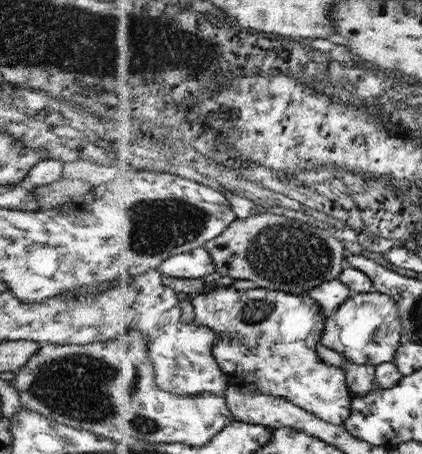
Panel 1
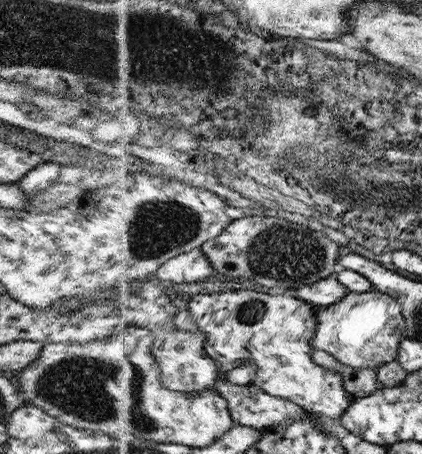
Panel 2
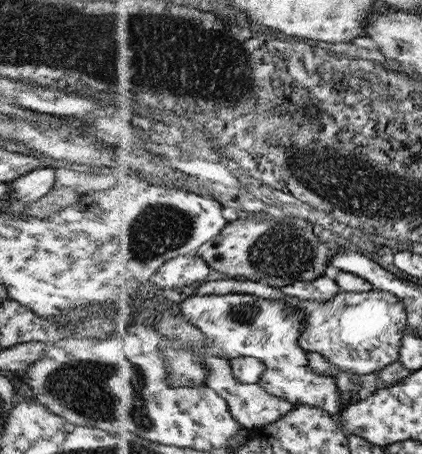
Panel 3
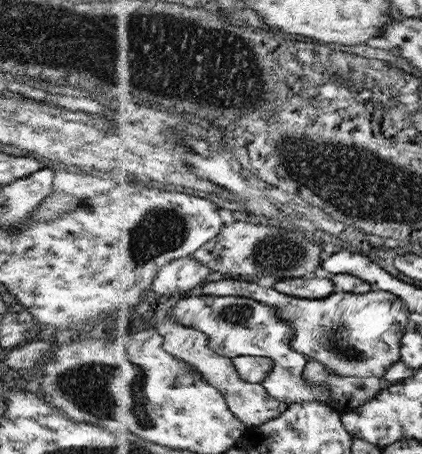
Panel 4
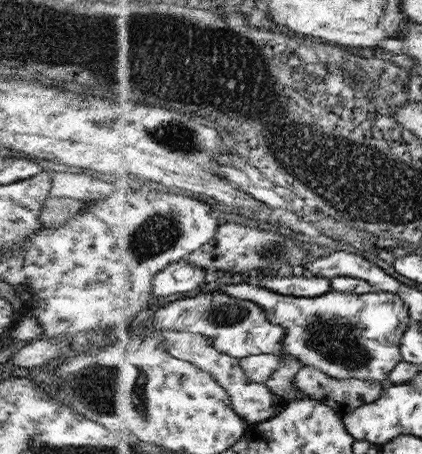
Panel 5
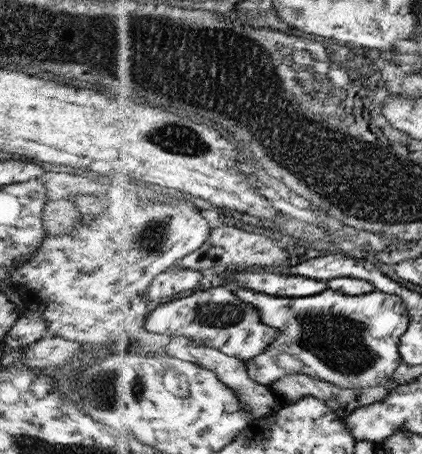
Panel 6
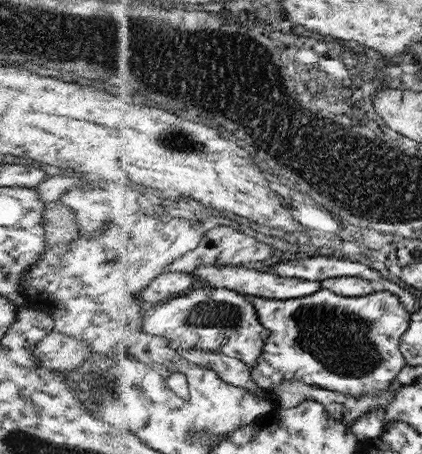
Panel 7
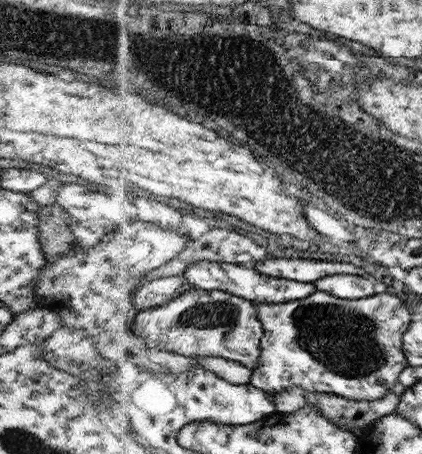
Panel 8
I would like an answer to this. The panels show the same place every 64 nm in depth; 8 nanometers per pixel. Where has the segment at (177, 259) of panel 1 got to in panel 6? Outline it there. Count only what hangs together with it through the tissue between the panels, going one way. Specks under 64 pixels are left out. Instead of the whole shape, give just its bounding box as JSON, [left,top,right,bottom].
[148,265,203,305]

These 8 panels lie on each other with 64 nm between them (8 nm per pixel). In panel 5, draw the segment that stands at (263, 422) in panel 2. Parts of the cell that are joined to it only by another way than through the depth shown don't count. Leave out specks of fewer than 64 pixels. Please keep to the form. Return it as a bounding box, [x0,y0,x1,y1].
[159,330,289,424]

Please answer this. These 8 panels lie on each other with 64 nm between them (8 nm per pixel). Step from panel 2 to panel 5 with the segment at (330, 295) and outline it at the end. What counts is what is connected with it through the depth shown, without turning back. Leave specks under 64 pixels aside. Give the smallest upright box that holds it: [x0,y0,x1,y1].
[257,275,332,298]

